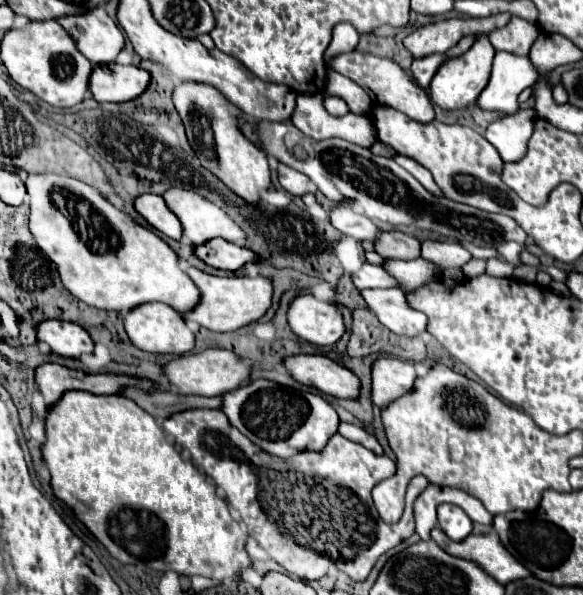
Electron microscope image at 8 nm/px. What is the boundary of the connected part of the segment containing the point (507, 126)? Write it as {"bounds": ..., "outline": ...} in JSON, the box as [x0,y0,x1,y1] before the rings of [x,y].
{"bounds":[486,110,536,162],"outline":[[[518,110],[494,120],[486,130],[486,140],[500,152],[504,162],[518,162],[526,154],[526,144],[534,132],[536,110]]]}

